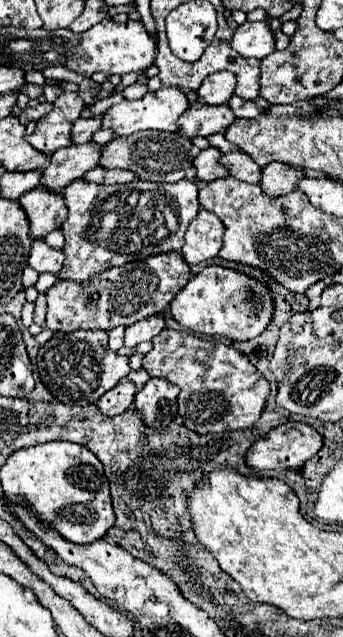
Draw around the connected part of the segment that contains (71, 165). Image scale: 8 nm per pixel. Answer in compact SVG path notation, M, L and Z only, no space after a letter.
M94 141L58 149L42 169L42 185L52 193L60 193L68 183L80 179L88 169L98 167L98 159L100 145Z

